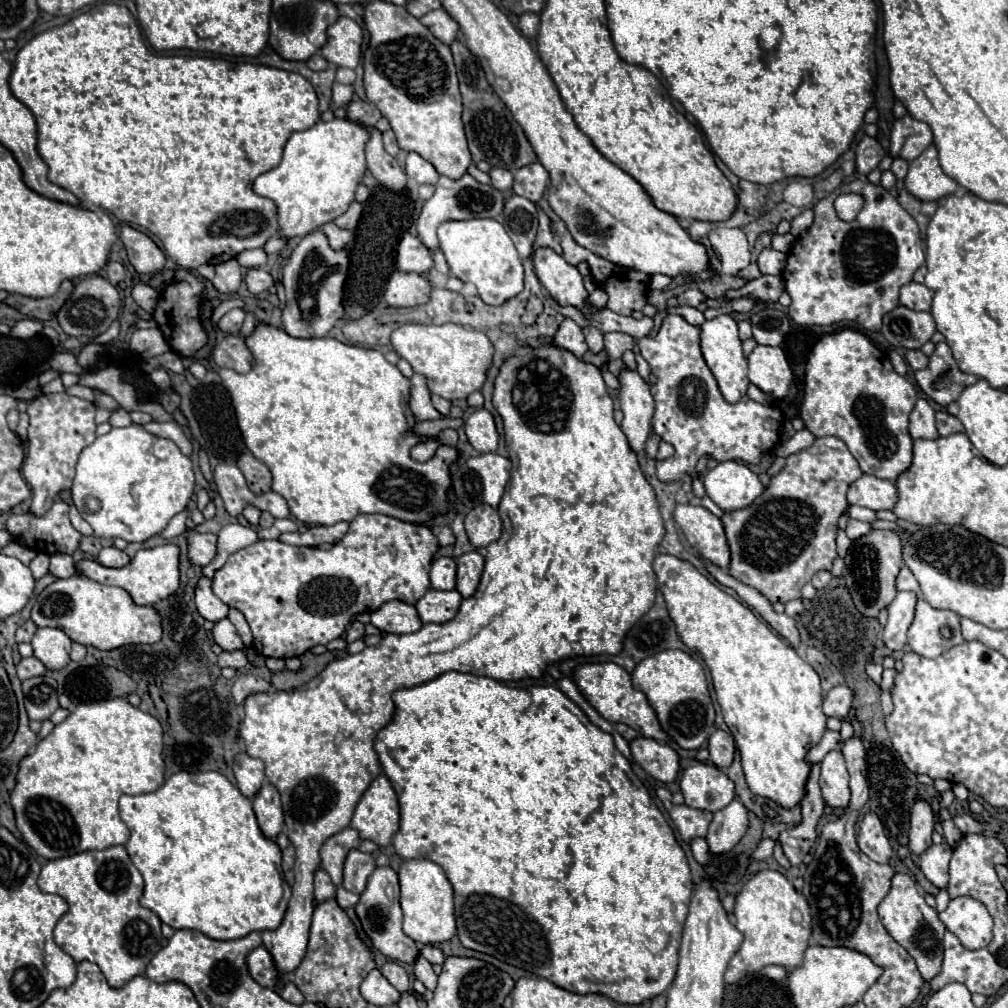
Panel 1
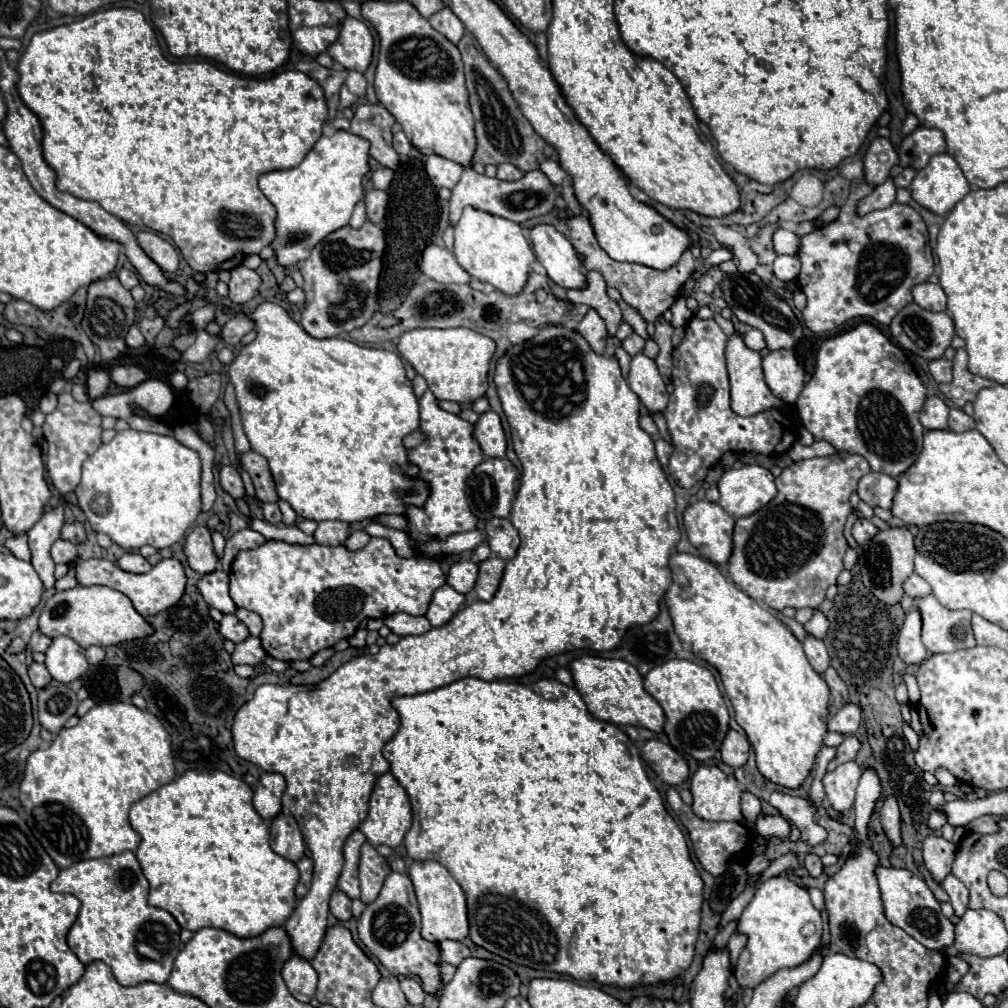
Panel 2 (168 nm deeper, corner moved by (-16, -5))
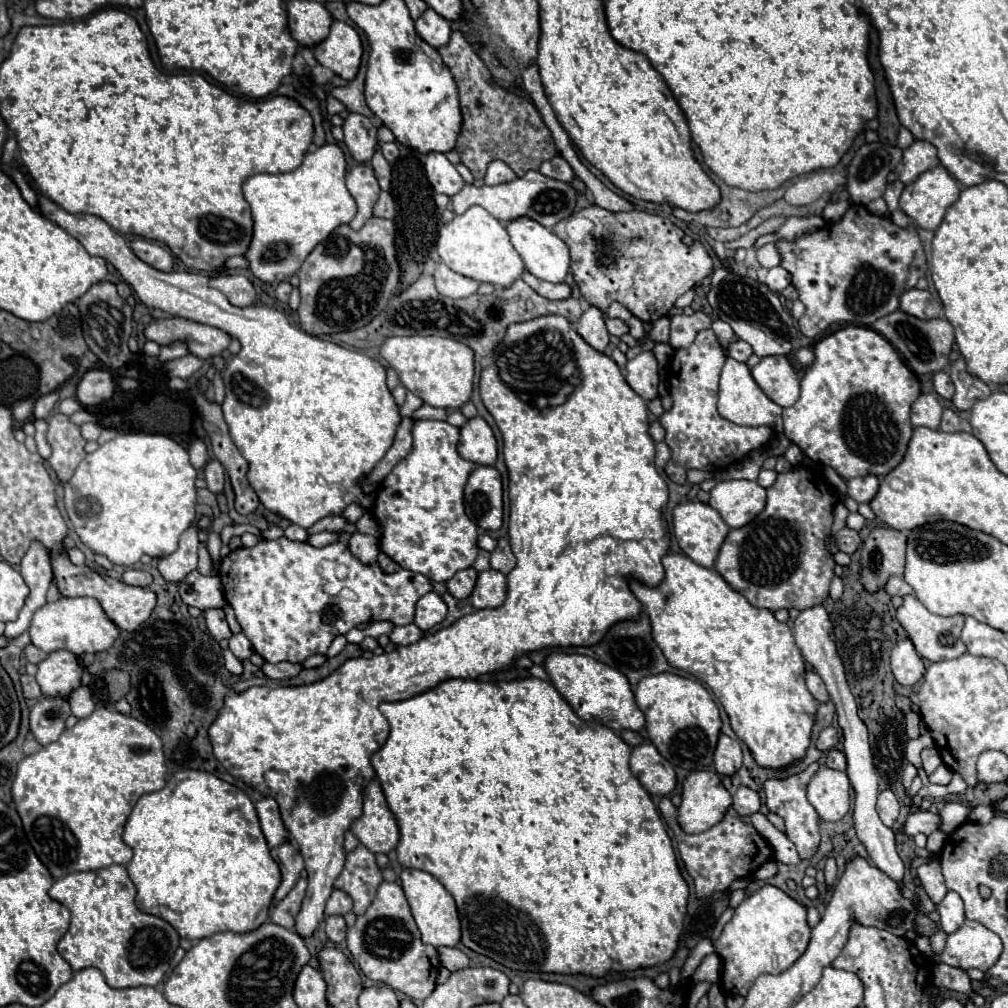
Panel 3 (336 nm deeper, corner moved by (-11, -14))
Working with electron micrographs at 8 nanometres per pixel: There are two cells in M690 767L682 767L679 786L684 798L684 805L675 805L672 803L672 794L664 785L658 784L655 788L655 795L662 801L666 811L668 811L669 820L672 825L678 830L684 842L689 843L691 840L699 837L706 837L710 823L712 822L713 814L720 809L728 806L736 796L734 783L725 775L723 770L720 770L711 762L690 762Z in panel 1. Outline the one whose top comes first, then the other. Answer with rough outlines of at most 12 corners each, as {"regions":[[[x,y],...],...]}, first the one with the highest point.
{"regions":[[[711,762],[682,767],[685,805],[714,814],[736,796]],[[658,784],[655,793],[666,817],[684,842],[706,837],[710,811],[672,803],[672,794]]]}

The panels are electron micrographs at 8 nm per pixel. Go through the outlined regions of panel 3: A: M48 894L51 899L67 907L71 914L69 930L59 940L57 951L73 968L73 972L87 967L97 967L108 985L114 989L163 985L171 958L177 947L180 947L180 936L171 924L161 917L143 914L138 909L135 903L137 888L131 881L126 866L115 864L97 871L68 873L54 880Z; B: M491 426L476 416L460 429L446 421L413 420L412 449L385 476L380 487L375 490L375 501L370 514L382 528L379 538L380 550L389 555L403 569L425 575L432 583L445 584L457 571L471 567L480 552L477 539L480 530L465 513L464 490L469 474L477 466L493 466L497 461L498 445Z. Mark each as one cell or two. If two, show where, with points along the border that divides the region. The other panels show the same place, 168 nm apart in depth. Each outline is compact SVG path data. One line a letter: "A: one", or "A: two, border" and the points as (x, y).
A: one
B: two, border (460, 429), (456, 450), (464, 458), (471, 460), (477, 465)

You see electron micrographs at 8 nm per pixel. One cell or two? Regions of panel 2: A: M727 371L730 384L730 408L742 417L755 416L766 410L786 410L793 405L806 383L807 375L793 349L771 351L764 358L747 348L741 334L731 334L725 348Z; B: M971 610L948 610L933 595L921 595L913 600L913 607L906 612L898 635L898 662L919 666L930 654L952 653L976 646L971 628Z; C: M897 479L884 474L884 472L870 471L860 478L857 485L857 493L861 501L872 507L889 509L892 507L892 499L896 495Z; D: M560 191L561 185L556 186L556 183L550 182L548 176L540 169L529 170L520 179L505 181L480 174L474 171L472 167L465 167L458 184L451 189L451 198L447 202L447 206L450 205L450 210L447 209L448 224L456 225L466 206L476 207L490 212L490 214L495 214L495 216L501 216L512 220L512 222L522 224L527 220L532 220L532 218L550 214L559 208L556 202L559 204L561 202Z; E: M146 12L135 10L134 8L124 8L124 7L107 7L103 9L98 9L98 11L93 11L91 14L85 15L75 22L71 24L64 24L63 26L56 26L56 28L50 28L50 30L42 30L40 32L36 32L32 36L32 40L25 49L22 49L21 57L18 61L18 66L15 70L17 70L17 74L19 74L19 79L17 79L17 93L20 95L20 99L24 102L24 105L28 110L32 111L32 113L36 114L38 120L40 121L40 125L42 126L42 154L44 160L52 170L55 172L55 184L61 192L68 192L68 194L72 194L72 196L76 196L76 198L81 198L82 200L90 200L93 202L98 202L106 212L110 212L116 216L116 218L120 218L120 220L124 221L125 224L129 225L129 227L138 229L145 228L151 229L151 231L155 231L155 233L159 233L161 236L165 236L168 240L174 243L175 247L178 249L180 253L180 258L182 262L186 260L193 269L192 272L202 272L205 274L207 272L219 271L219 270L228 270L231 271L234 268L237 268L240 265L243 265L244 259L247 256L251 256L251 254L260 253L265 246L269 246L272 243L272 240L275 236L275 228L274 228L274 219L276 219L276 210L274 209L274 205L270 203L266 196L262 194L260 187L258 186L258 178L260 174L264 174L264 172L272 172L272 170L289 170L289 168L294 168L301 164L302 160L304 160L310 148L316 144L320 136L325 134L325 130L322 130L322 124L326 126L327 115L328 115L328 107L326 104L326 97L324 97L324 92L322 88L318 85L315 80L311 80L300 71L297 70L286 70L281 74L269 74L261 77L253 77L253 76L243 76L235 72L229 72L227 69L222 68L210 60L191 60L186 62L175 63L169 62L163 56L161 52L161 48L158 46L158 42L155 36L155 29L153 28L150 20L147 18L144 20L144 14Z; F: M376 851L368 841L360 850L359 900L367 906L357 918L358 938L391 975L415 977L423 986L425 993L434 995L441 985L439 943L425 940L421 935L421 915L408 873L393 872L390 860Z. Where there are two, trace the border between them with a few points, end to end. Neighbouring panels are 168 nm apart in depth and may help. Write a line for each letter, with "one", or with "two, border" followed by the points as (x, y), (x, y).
A: two, border (763, 358), (761, 360), (761, 370), (765, 384), (786, 405)
B: two, border (912, 607), (919, 613), (921, 642), (930, 653)
C: one
D: one
E: one
F: two, border (392, 870), (383, 880), (376, 897), (367, 904)

